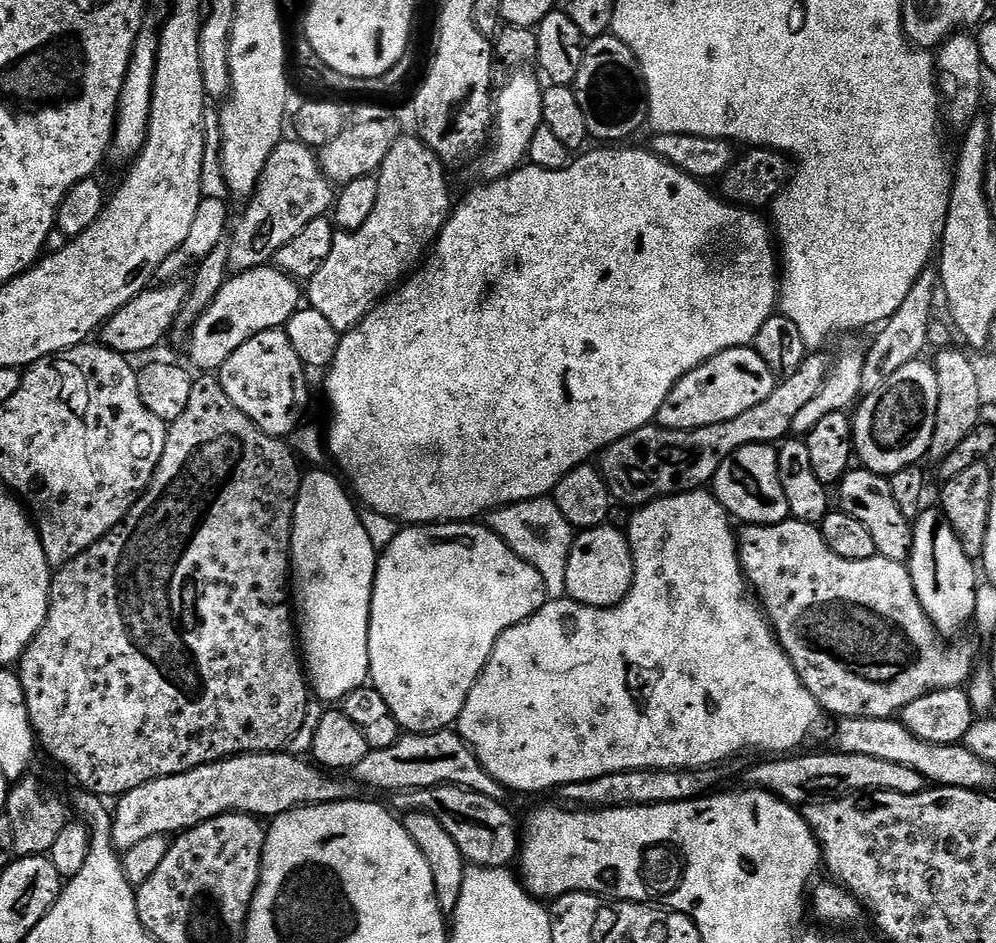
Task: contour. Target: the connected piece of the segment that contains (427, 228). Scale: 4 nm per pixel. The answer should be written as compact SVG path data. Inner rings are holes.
M404 134L394 142L376 176L378 202L374 202L370 218L356 232L337 231L334 247L322 265L322 270L318 270L318 274L314 274L314 278L306 284L307 303L318 310L318 314L326 317L334 330L343 334L351 328L357 328L372 308L416 271L426 253L435 245L454 207L452 192L448 189L448 176L444 171L444 161L436 157L434 150L427 148L419 135Z

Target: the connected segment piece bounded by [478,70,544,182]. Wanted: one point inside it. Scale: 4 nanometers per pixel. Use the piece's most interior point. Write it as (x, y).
(518, 111)

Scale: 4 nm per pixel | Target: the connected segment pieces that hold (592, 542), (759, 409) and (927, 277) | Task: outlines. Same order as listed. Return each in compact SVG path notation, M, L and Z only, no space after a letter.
M613 526L585 528L572 541L570 558L566 562L566 596L569 600L577 600L580 604L595 608L612 608L620 604L632 588L634 578L634 558L628 545L628 537Z
M816 350L805 356L802 366L798 366L794 374L783 377L766 402L758 402L758 406L738 414L738 418L730 418L730 422L718 422L689 432L675 432L659 426L639 428L605 448L599 453L598 467L613 501L617 505L629 504L629 509L635 510L664 496L695 492L711 485L718 466L722 466L730 454L742 450L742 446L775 445L783 441L792 432L795 416L814 399L814 394L818 394L826 382L830 360L824 354Z
M935 267L925 268L922 274L910 286L910 294L906 294L902 306L894 310L890 319L885 320L876 341L867 347L862 370L861 393L867 394L878 390L894 370L902 370L904 364L921 359L925 355L924 347L928 344L928 327L932 324L932 303L938 300L938 272Z

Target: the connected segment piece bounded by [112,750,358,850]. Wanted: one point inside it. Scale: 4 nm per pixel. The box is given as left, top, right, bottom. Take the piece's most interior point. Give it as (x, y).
(259, 784)

